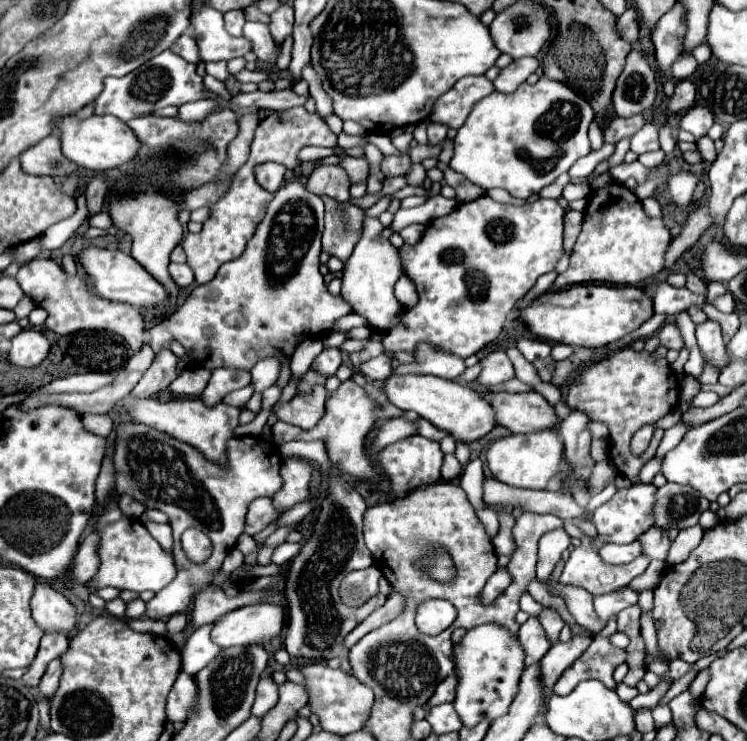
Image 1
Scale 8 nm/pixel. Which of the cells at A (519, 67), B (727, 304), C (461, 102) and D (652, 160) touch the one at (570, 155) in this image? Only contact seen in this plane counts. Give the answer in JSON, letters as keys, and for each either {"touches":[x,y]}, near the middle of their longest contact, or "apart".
{"A":{"touches":[511,91]},"B":"apart","C":{"touches":[472,108]},"D":"apart"}

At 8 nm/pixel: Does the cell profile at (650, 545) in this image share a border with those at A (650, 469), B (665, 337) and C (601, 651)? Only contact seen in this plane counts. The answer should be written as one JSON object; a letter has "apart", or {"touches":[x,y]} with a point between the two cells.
{"A":"apart","B":"apart","C":"apart"}

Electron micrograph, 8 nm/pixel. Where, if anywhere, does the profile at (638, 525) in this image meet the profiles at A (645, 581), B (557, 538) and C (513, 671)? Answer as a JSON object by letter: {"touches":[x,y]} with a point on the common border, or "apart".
{"A":"apart","B":"apart","C":"apart"}

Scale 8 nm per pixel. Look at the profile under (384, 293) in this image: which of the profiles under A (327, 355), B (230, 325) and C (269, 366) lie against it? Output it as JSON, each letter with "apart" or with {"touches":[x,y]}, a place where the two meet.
{"A":"apart","B":{"touches":[348,301]},"C":"apart"}

